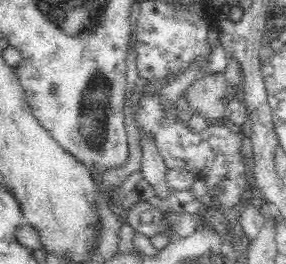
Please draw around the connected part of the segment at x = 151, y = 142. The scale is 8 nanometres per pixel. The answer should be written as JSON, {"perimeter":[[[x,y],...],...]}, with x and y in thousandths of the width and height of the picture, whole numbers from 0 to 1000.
{"perimeter":[[[493,485],[486,500],[500,583],[500,595],[493,595],[497,655],[503,674],[528,697],[528,708],[535,708],[542,739],[556,754],[577,754],[598,739],[577,678],[587,633],[556,576],[542,508],[528,492],[514,492],[514,485]]]}

